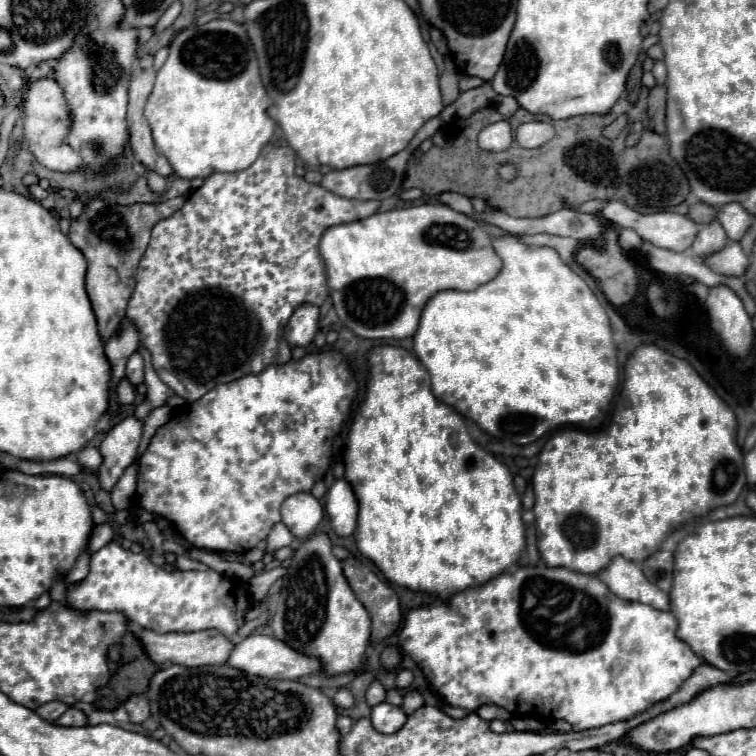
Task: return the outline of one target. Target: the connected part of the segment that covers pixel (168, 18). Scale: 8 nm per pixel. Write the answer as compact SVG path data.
M175 1L175 3L163 13L163 17L157 21L157 25L155 25L155 33L161 33L165 27L169 27L169 25L177 19L177 15L181 13L181 9L183 9L181 1Z

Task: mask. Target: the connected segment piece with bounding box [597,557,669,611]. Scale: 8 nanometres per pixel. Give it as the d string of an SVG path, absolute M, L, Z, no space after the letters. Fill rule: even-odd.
M615 557L605 569L597 575L609 589L627 601L647 603L659 611L669 611L669 595L663 593L659 587L647 581L641 567L633 561L623 557Z

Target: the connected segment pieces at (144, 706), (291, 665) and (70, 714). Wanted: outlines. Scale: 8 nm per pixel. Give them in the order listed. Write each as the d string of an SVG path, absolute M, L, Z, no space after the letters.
M131 695L125 703L125 709L133 723L143 723L149 717L149 699L145 695Z
M249 635L249 637L245 637L241 643L235 645L235 649L229 657L229 665L237 667L245 673L265 677L265 679L301 679L307 675L323 673L321 659L297 653L287 643L277 641L277 637L271 637L271 635Z
M69 707L59 719L57 719L59 725L65 725L65 727L83 727L87 725L87 717L81 709L75 709L75 707Z

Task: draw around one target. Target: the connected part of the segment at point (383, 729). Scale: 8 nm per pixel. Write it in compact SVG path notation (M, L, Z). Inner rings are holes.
M379 703L373 707L371 723L379 733L395 733L397 729L401 729L401 725L405 725L405 721L407 721L407 715L397 705Z

